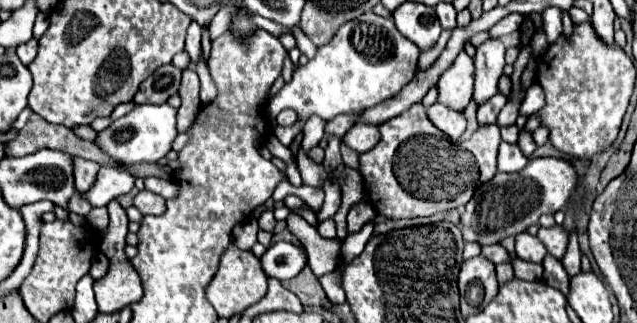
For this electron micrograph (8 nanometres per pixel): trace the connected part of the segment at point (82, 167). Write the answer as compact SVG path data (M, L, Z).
M75 158L73 166L75 166L75 188L77 188L77 192L91 190L93 178L97 178L97 170L101 166L97 162L89 162L83 158Z

